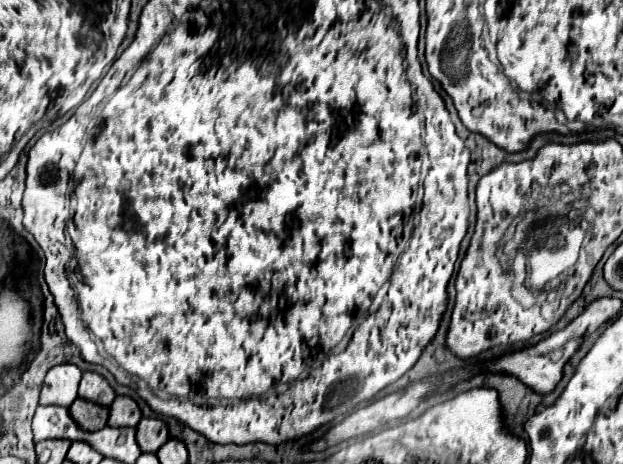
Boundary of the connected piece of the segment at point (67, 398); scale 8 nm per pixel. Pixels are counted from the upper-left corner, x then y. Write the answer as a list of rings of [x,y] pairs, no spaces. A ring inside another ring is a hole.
[[[60,363],[52,367],[42,385],[40,405],[70,407],[72,401],[78,397],[80,377],[82,377],[82,371],[72,363]]]

